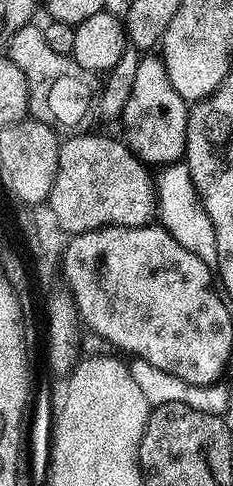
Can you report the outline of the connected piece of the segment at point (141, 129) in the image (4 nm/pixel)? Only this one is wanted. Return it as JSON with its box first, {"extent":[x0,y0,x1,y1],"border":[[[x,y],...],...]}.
{"extent":[119,52,190,168],"border":[[[153,52],[146,53],[142,57],[139,69],[135,71],[131,96],[119,119],[120,125],[125,125],[123,136],[129,149],[142,162],[155,162],[159,168],[176,163],[185,153],[189,112],[190,107],[183,100],[183,96],[179,96],[179,92],[175,92],[175,84],[171,84],[171,76],[167,74],[164,58]]]}

